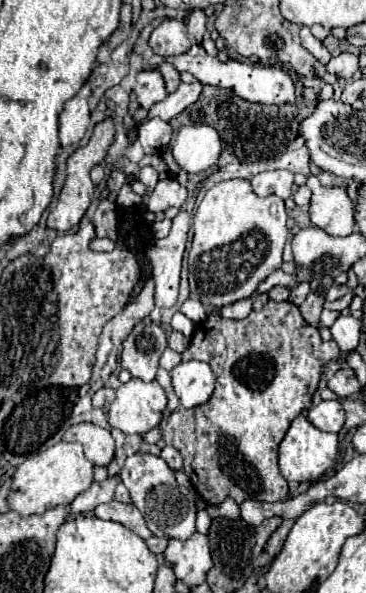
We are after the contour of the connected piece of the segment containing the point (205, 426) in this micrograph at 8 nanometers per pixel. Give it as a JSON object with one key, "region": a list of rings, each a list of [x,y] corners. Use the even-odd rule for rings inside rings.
{"region":[[[267,301],[261,311],[251,311],[241,321],[223,319],[211,313],[197,325],[191,345],[183,351],[183,359],[199,359],[211,365],[217,375],[215,393],[205,405],[173,411],[163,429],[163,439],[183,455],[183,471],[189,475],[193,489],[203,501],[223,503],[231,497],[237,505],[241,505],[247,499],[277,503],[279,499],[289,497],[289,485],[277,463],[279,445],[291,421],[311,407],[311,397],[321,379],[321,367],[330,359],[323,355],[323,343],[325,341],[321,341],[319,329],[307,325],[297,305],[291,301]]]}

